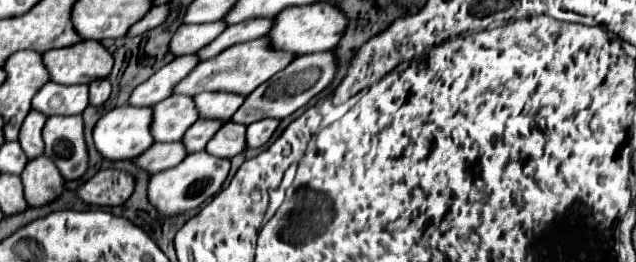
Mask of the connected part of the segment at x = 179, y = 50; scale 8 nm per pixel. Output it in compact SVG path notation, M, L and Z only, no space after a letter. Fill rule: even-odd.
M219 21L217 23L203 23L203 25L181 25L169 41L169 51L175 57L195 53L197 49L201 49L209 41L213 41L223 29L225 27L219 25Z

